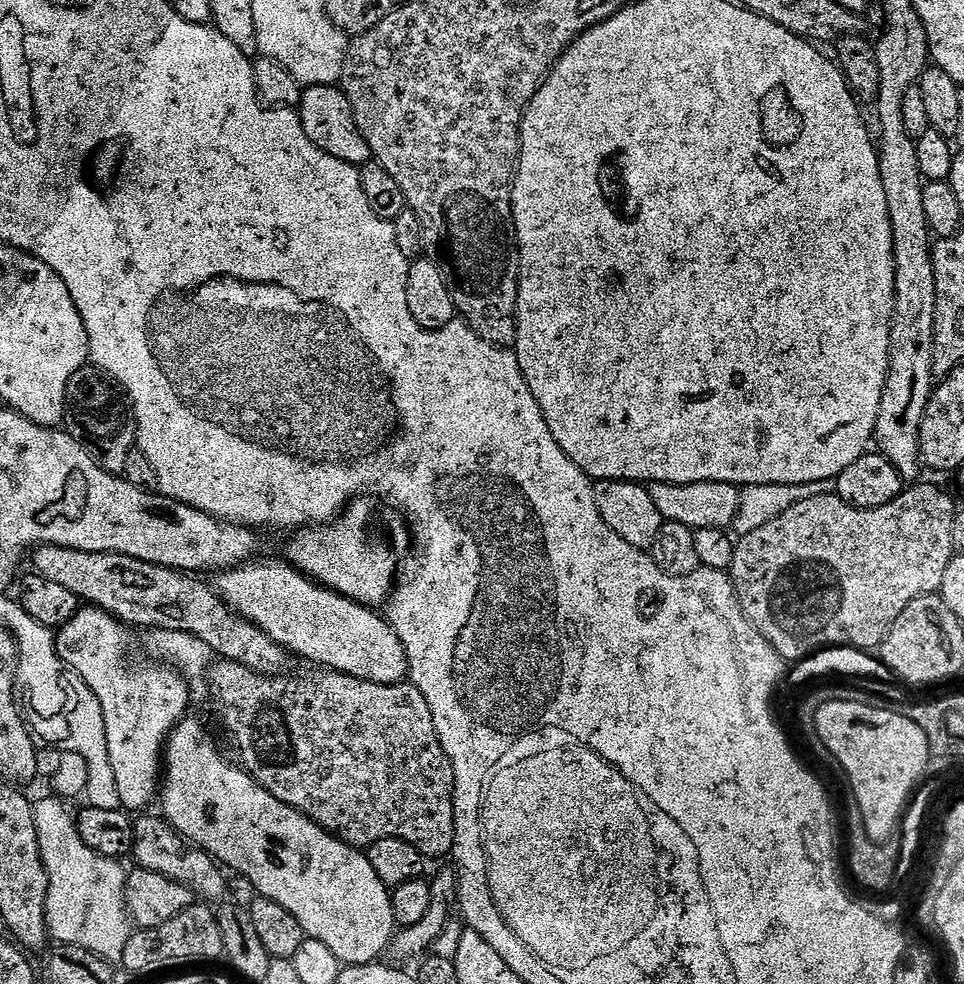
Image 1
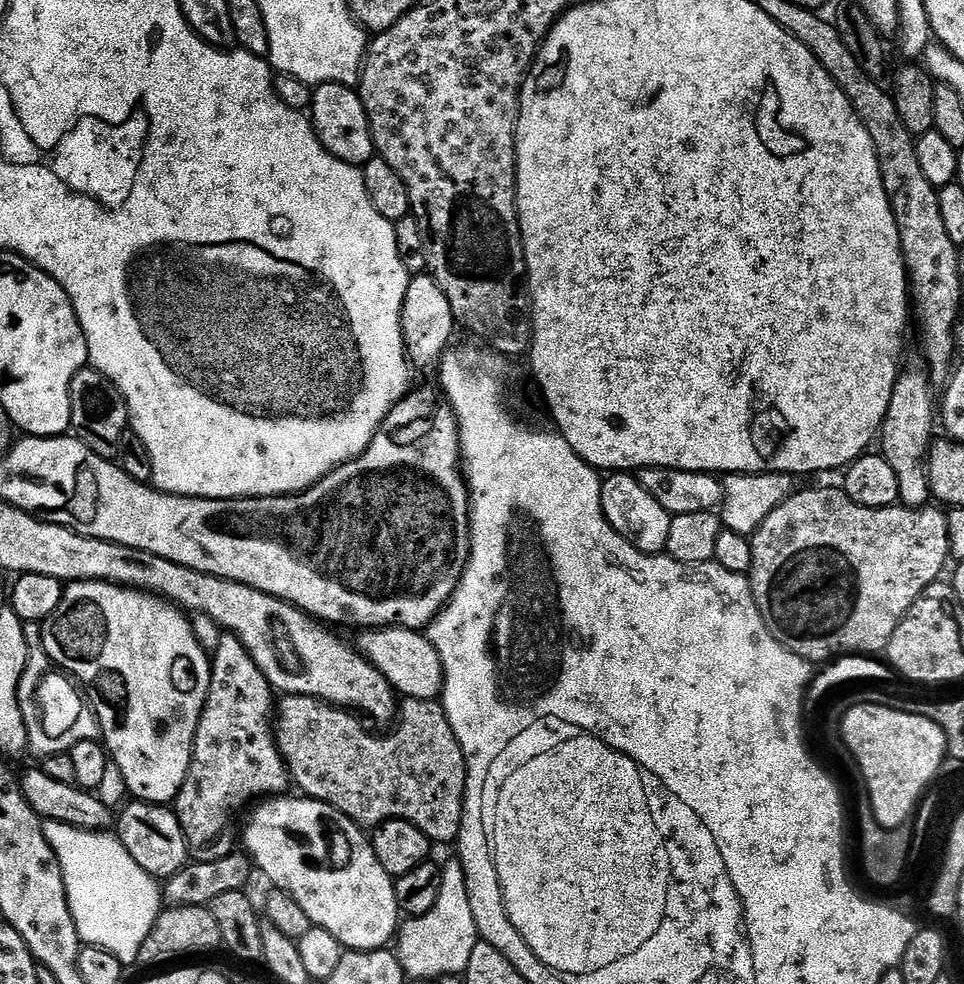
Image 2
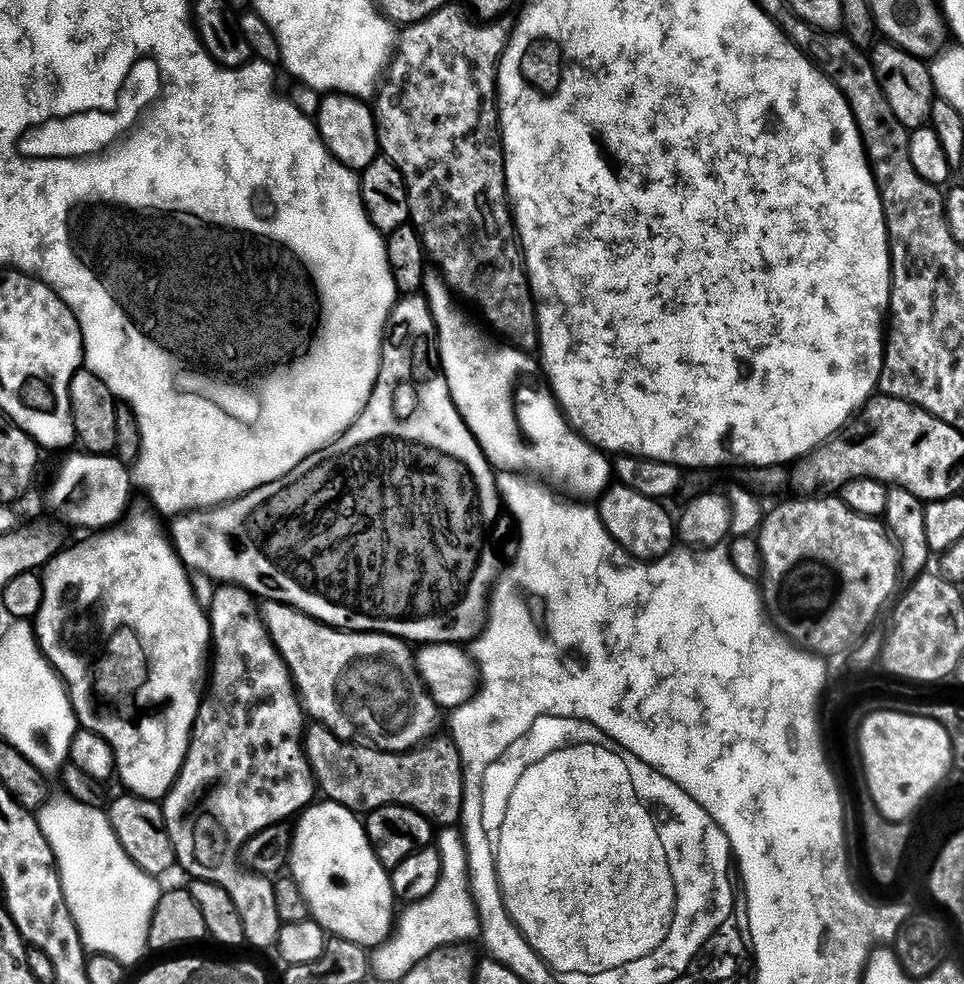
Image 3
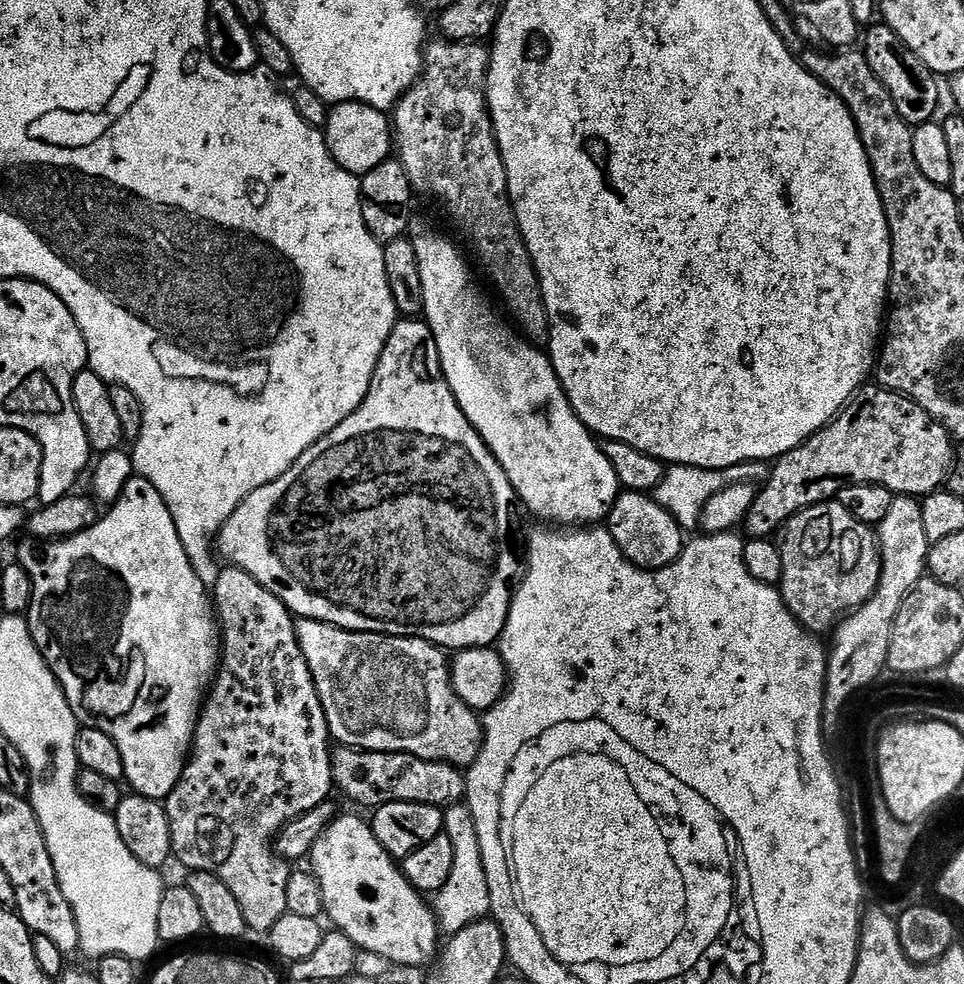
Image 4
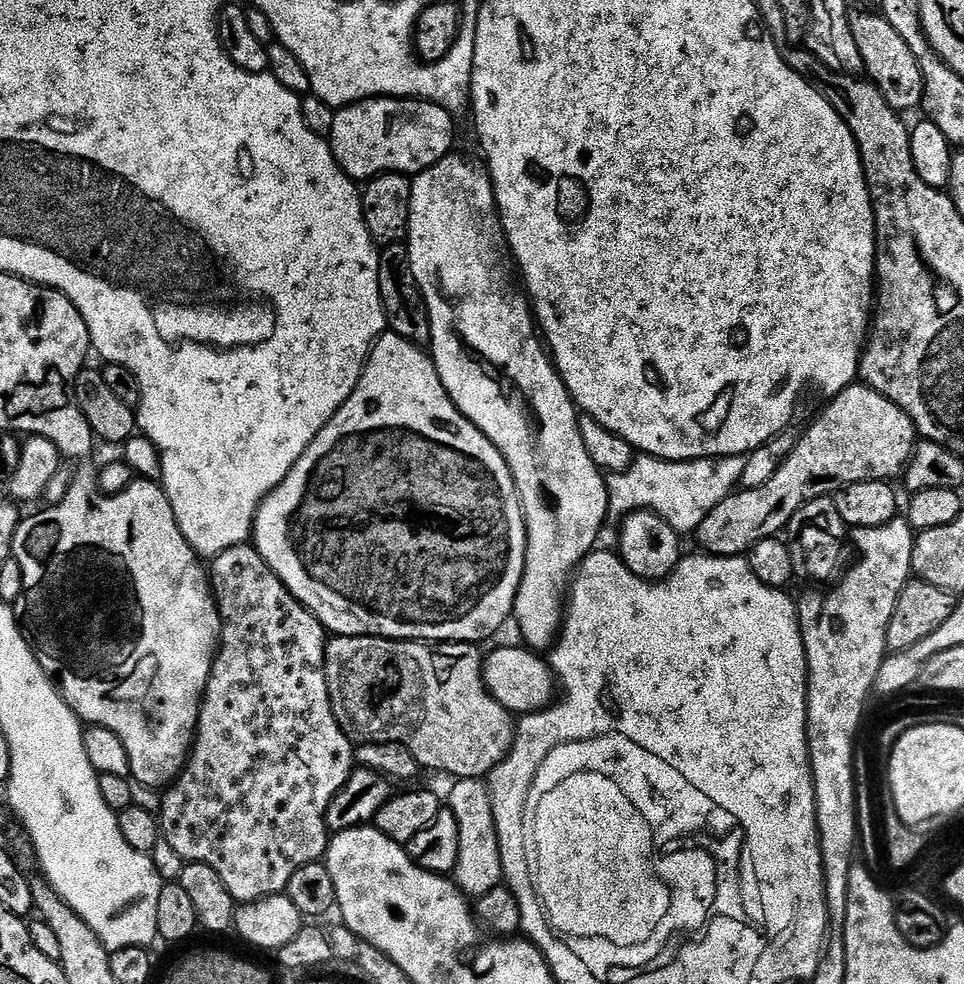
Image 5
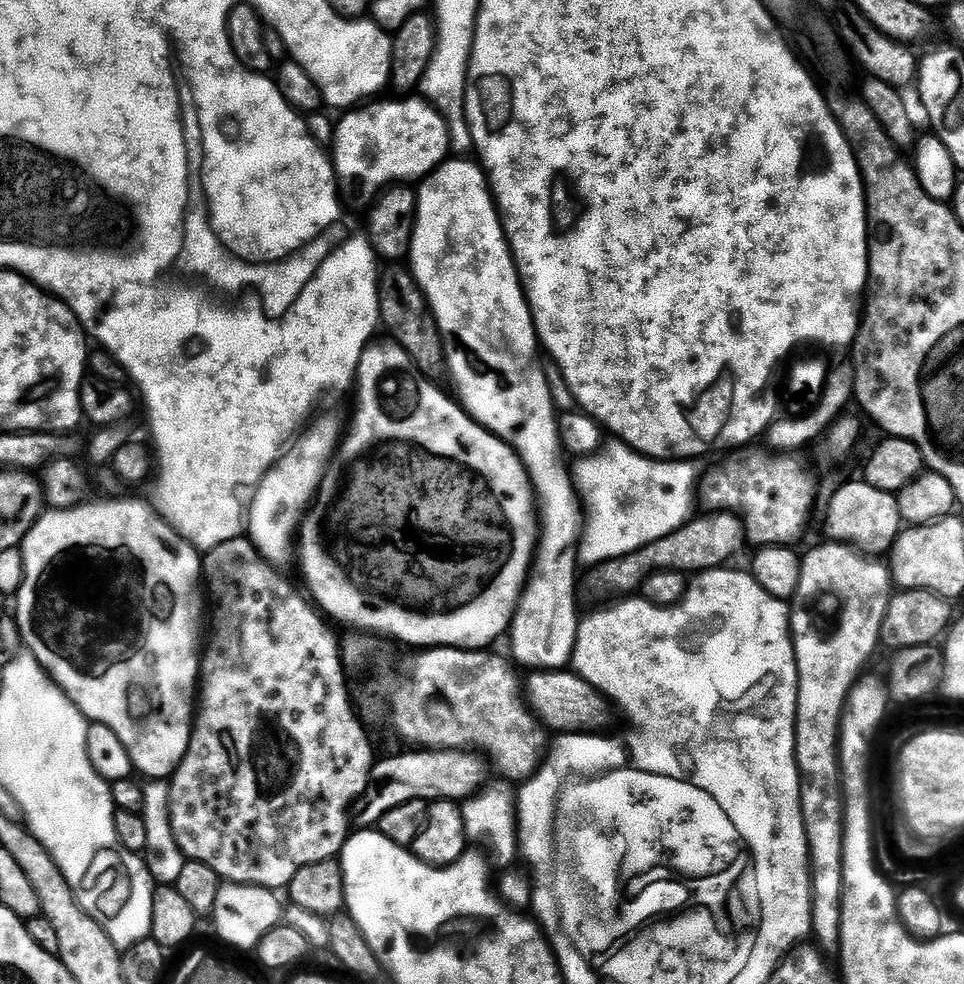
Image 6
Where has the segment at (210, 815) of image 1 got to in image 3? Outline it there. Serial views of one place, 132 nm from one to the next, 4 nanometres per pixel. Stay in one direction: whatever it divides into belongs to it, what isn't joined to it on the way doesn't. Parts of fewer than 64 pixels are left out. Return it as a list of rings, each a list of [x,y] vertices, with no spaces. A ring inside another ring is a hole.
[[[316,802],[305,808],[295,821],[296,833],[293,831],[290,836],[290,875],[298,882],[308,902],[311,919],[317,920],[325,932],[333,937],[360,944],[363,948],[375,950],[394,931],[392,907],[397,907],[398,901],[392,893],[392,877],[389,869],[384,868],[382,862],[378,862],[370,846],[364,820],[341,804],[320,803]]]

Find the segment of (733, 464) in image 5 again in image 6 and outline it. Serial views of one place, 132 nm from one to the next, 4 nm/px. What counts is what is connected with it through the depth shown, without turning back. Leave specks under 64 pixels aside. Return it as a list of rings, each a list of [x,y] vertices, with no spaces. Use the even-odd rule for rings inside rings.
[[[605,443],[591,455],[579,457],[575,461],[576,469],[573,467],[570,472],[582,505],[582,531],[576,558],[588,570],[607,560],[634,554],[634,550],[642,550],[642,546],[650,546],[650,542],[658,542],[658,538],[666,538],[666,534],[674,534],[674,530],[693,519],[692,504],[694,508],[698,494],[698,471],[692,460],[652,460],[634,451],[629,444],[611,443]]]

